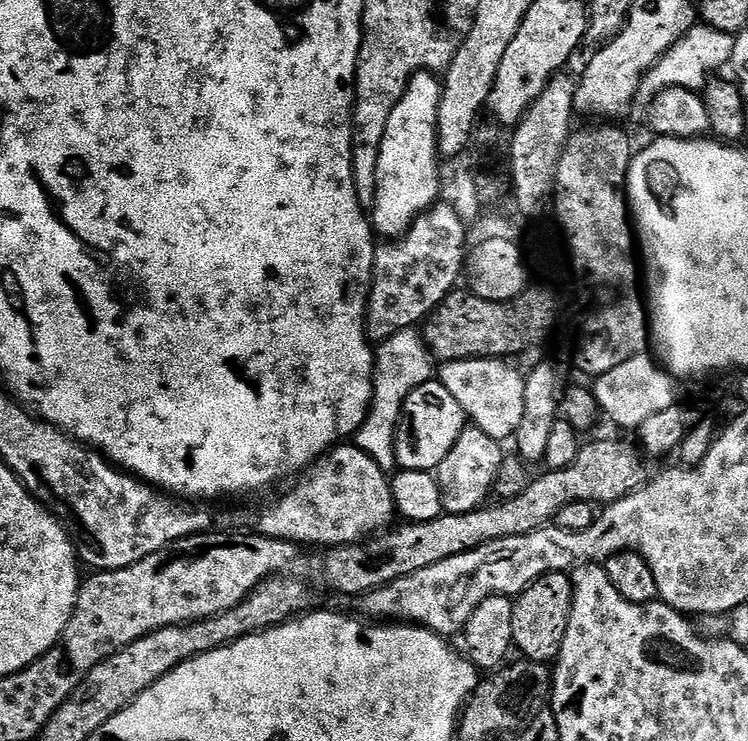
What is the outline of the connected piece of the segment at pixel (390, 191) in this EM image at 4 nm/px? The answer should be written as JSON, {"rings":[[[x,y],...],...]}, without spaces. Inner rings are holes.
{"rings":[[[419,72],[410,78],[398,106],[390,110],[386,134],[378,154],[378,186],[370,219],[375,235],[399,238],[417,218],[428,211],[440,196],[440,163],[436,148],[438,138],[438,106],[442,102],[442,80],[439,75]]]}

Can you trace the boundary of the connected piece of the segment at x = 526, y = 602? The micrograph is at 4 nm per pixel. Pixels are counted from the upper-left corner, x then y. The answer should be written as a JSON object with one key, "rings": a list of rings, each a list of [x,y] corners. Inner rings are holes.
{"rings":[[[555,572],[539,576],[513,603],[513,638],[515,651],[535,664],[555,661],[560,652],[562,638],[572,609],[572,578],[569,573]]]}

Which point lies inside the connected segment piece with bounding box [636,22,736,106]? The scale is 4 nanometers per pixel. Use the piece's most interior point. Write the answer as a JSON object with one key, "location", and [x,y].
{"location":[690,63]}

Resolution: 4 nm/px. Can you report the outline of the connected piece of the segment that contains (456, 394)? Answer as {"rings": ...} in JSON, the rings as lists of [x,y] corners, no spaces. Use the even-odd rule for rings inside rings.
{"rings":[[[507,359],[450,360],[441,363],[438,379],[450,395],[462,406],[465,417],[475,427],[486,430],[490,438],[501,442],[511,441],[522,423],[522,410],[526,408],[525,373],[515,368]]]}

